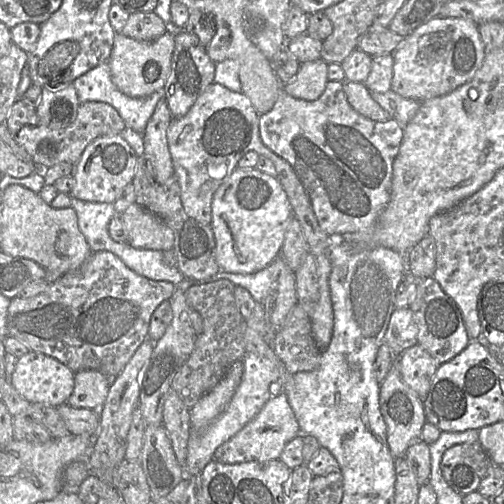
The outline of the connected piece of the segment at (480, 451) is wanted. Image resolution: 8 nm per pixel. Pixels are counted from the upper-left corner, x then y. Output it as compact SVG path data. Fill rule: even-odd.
M479 441L457 444L446 450L441 471L448 485L464 496L478 487L494 463Z

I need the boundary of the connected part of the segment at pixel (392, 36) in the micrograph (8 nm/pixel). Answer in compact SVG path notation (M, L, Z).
M372 23L360 38L358 49L371 57L393 54L404 38L392 32L388 27Z

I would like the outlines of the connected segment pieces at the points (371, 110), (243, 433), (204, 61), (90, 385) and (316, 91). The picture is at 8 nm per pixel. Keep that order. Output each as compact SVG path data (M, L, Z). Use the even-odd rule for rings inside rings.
M344 81L343 90L350 106L362 116L377 122L390 119L389 114L373 100L364 83Z
M284 392L272 396L261 411L236 435L222 444L214 453L214 460L224 464L243 462L266 462L279 459L286 444L301 430Z
M177 29L174 37L171 70L163 87L165 99L173 118L184 116L197 98L214 82L216 64L207 54L199 38L184 29Z
M86 369L75 373L74 389L67 403L75 408L99 410L110 390L108 377L98 370Z
M322 58L301 63L295 77L283 84L286 93L297 99L317 100L325 90L328 63Z

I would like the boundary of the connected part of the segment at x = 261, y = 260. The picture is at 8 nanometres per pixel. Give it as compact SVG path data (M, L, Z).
M236 167L215 191L211 208L215 258L220 271L254 274L268 267L281 254L293 211L277 177L256 168Z

